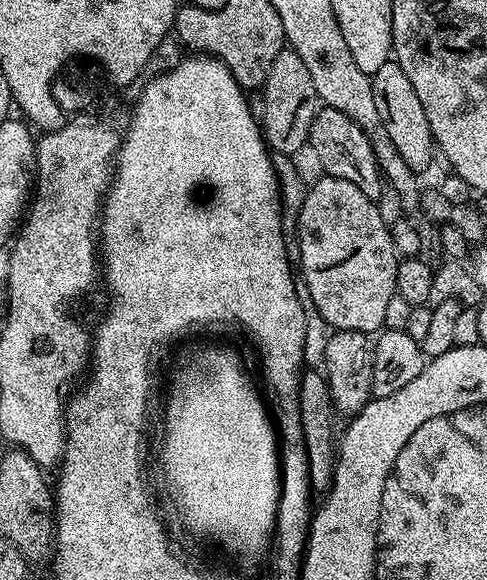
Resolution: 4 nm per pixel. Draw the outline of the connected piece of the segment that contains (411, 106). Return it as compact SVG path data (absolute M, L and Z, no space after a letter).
M389 58L382 70L371 73L374 90L374 106L378 106L378 115L386 126L386 134L390 134L390 142L394 142L394 150L402 154L406 166L421 170L434 156L434 141L430 122L426 122L426 110L422 110L422 102L418 102L418 94L414 94L414 86L410 86L410 78L406 78L406 70Z

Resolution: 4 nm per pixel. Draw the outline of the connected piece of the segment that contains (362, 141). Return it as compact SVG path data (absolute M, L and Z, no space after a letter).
M327 106L321 107L312 120L308 144L316 151L316 160L324 167L323 171L327 175L342 178L346 182L354 182L354 186L358 186L358 190L362 190L366 198L374 201L381 199L382 177L376 155L370 146L370 138L366 138L364 131L354 122L350 122L346 114Z

